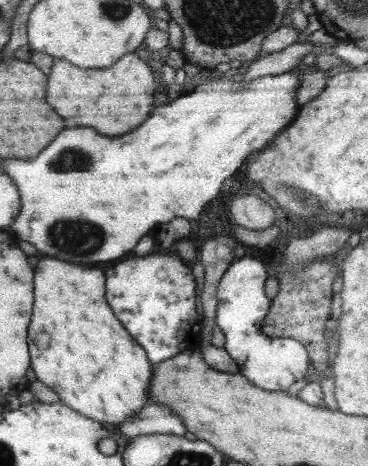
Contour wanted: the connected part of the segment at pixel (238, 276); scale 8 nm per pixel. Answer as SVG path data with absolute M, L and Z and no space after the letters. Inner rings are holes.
M243 256L235 259L218 283L215 322L225 335L224 348L238 365L241 375L244 375L255 387L265 388L267 391L286 392L295 381L308 377L312 369L311 361L300 341L287 336L269 337L261 331L266 313L270 308L270 299L265 294L265 280L269 275L260 259Z

